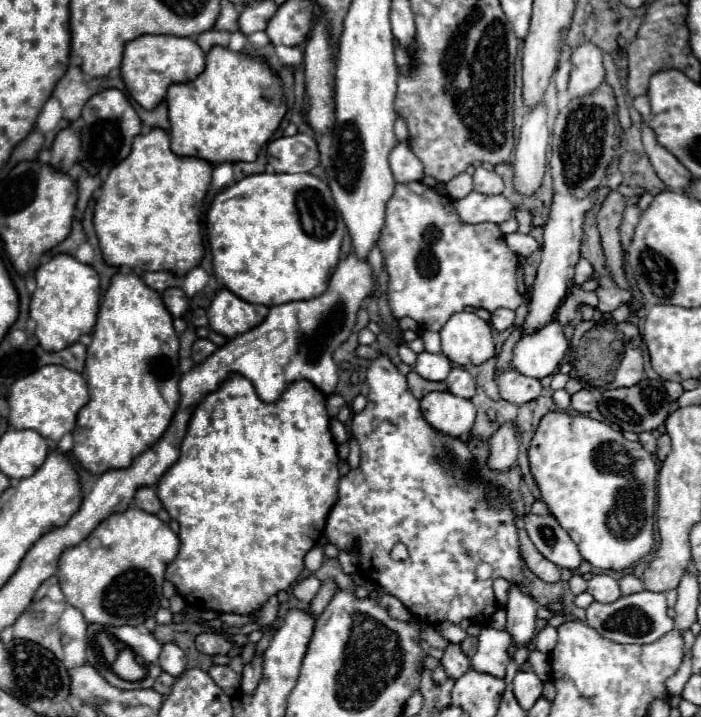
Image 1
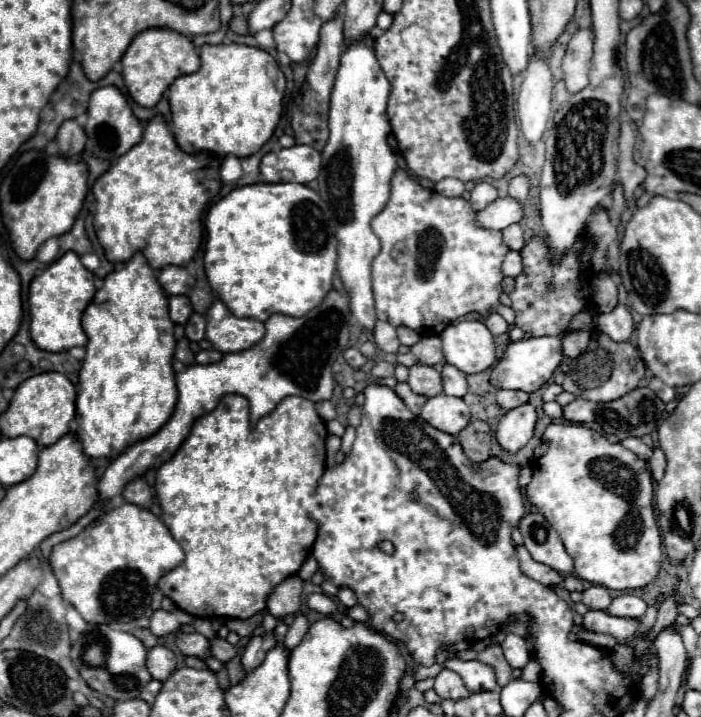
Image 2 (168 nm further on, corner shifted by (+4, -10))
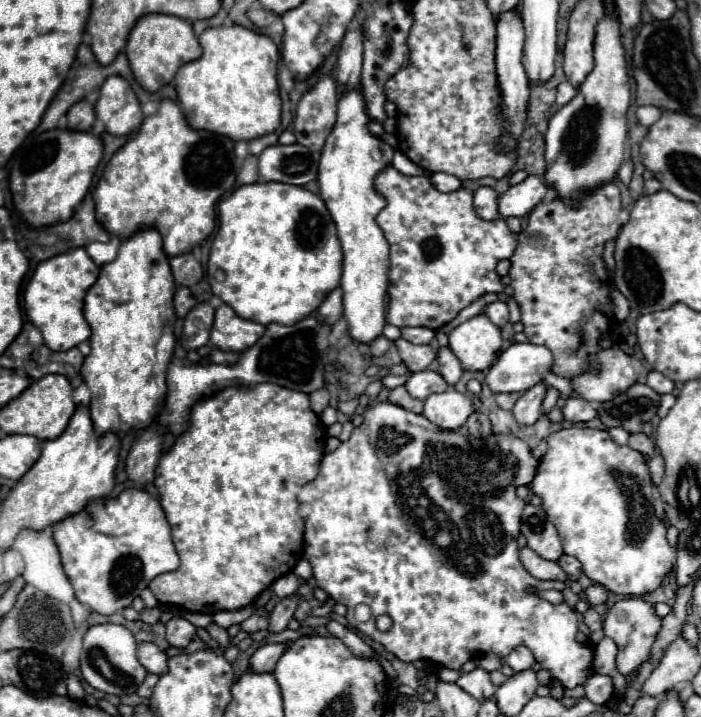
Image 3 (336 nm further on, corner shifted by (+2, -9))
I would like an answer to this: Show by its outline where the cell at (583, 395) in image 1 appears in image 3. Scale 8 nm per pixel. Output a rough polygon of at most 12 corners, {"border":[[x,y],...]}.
{"border":[[568,397],[562,413],[568,423],[586,423],[598,415],[582,397]]}

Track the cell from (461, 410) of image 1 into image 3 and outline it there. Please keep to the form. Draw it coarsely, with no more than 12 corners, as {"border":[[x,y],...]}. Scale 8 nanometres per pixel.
{"border":[[454,387],[424,401],[424,417],[462,427],[472,401]]}

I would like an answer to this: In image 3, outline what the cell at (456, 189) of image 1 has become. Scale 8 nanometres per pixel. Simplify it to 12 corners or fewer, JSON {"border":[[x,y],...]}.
{"border":[[432,173],[430,183],[438,191],[450,193],[462,181],[448,173]]}

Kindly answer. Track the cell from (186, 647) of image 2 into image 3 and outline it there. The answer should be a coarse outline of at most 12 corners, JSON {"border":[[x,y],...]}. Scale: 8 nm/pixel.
{"border":[[184,617],[166,623],[166,639],[172,647],[186,647],[196,627]]}

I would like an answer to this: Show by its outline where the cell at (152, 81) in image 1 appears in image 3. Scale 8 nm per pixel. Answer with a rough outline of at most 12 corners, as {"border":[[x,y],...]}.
{"border":[[150,13],[126,43],[136,81],[158,91],[202,47],[190,21]]}

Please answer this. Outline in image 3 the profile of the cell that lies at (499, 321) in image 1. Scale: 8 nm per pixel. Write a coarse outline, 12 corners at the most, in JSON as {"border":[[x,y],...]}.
{"border":[[504,301],[486,305],[484,315],[496,325],[508,323],[508,305]]}

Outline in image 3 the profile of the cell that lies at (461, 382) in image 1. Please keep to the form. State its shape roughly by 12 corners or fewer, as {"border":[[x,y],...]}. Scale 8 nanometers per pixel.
{"border":[[448,347],[438,349],[440,375],[448,385],[462,377],[462,365]]}

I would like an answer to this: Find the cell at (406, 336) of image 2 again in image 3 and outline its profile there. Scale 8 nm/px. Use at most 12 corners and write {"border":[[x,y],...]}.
{"border":[[404,327],[402,337],[410,343],[430,343],[428,327]]}

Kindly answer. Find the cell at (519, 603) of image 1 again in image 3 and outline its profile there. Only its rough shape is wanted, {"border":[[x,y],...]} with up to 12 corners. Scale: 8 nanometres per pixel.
{"border":[[516,647],[506,663],[514,673],[530,669],[534,655],[528,647]]}

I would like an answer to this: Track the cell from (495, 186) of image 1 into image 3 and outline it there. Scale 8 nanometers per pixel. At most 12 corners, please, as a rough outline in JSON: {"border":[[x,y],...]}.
{"border":[[476,189],[474,207],[486,221],[500,217],[498,193]]}

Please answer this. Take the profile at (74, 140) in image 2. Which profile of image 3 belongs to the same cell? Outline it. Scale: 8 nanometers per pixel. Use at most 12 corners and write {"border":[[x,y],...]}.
{"border":[[86,99],[68,109],[68,129],[88,131],[96,117]]}

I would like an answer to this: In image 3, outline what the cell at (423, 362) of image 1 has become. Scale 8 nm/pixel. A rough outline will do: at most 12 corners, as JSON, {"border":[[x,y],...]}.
{"border":[[436,371],[412,373],[406,389],[414,399],[448,389]]}

